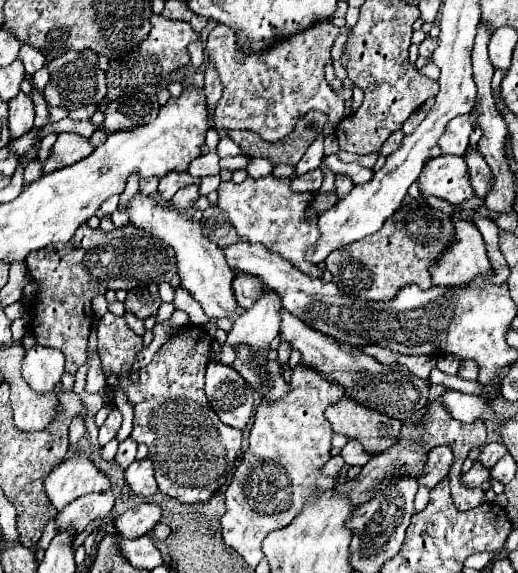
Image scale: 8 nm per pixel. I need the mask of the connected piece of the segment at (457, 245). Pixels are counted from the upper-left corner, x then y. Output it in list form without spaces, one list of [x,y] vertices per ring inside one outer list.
[[[453,214],[451,220],[455,224],[455,236],[453,236],[455,240],[437,258],[435,266],[429,266],[433,284],[457,286],[473,280],[481,272],[487,272],[491,268],[477,226],[473,226],[473,222],[459,218],[457,214]]]

